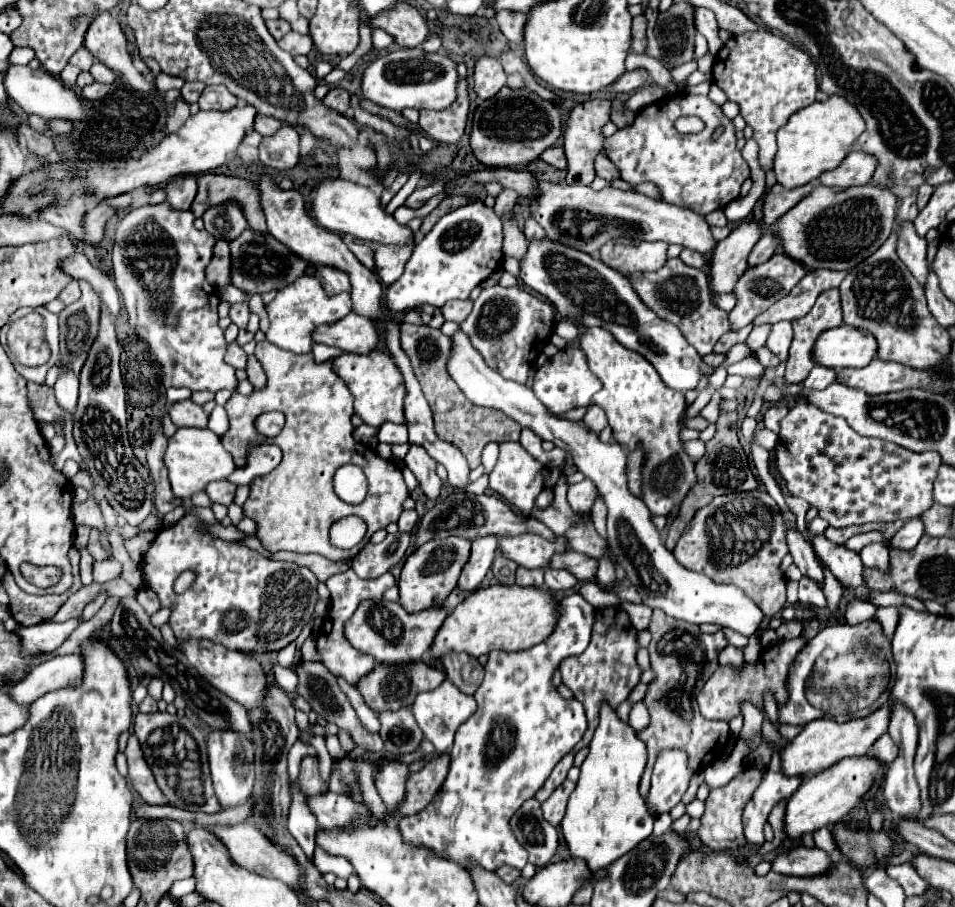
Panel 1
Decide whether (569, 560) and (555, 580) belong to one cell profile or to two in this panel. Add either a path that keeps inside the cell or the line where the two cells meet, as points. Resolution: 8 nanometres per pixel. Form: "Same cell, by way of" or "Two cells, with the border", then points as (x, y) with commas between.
Two cells, with the border (545, 569), (564, 569), (565, 571), (569, 571), (569, 573), (575, 575), (575, 577), (577, 577), (579, 581)

